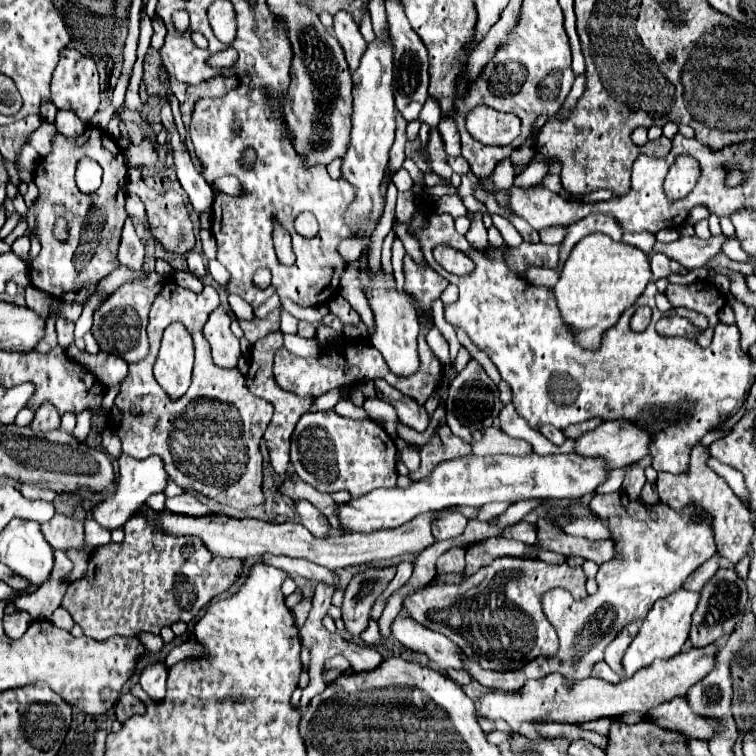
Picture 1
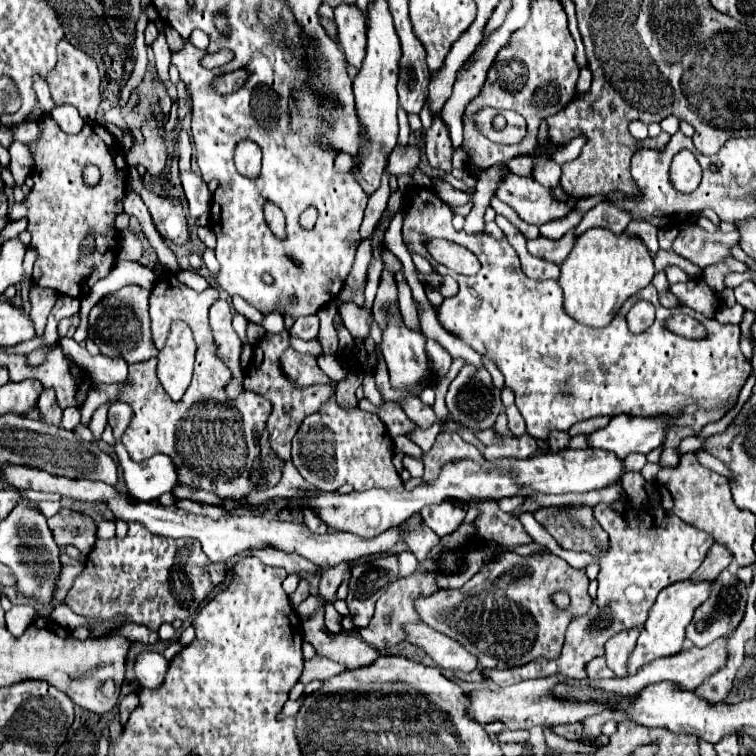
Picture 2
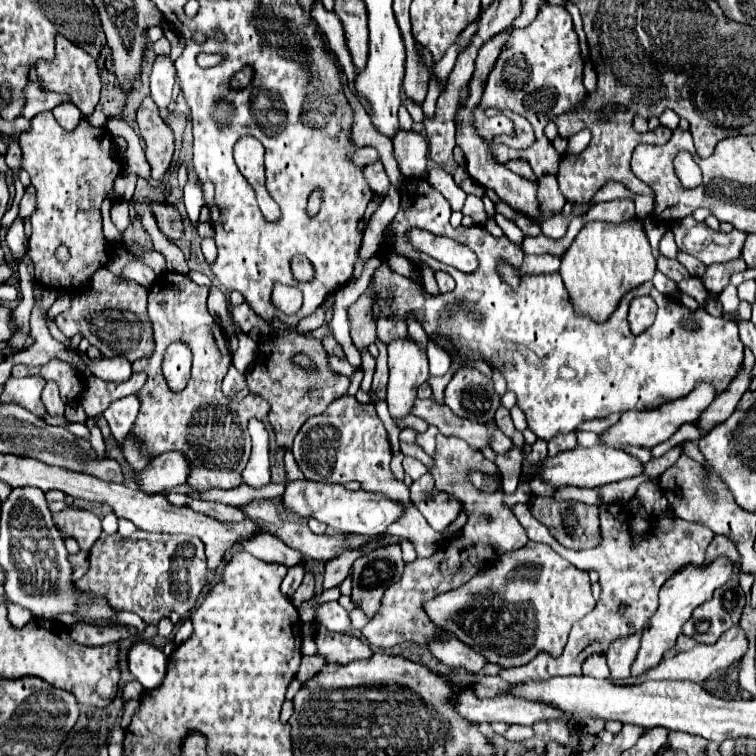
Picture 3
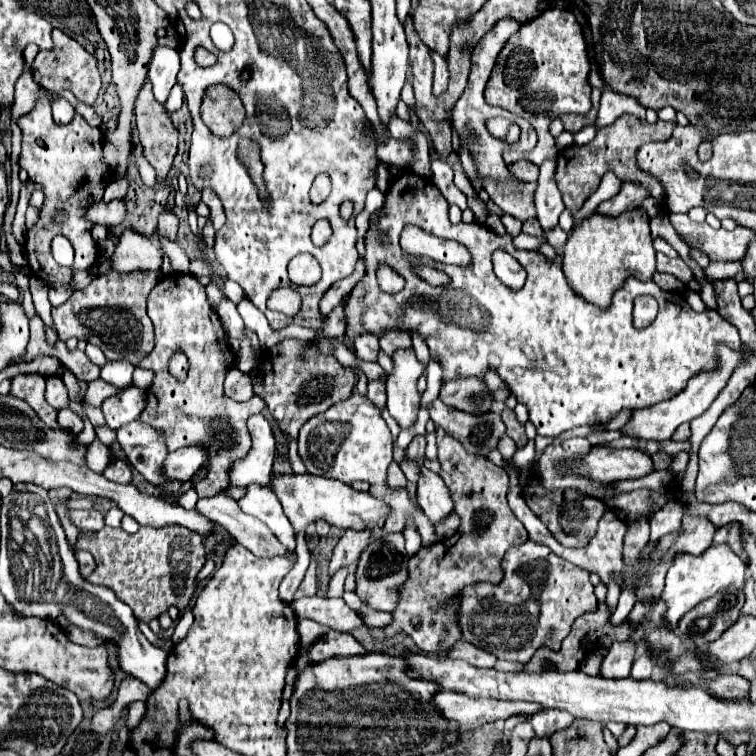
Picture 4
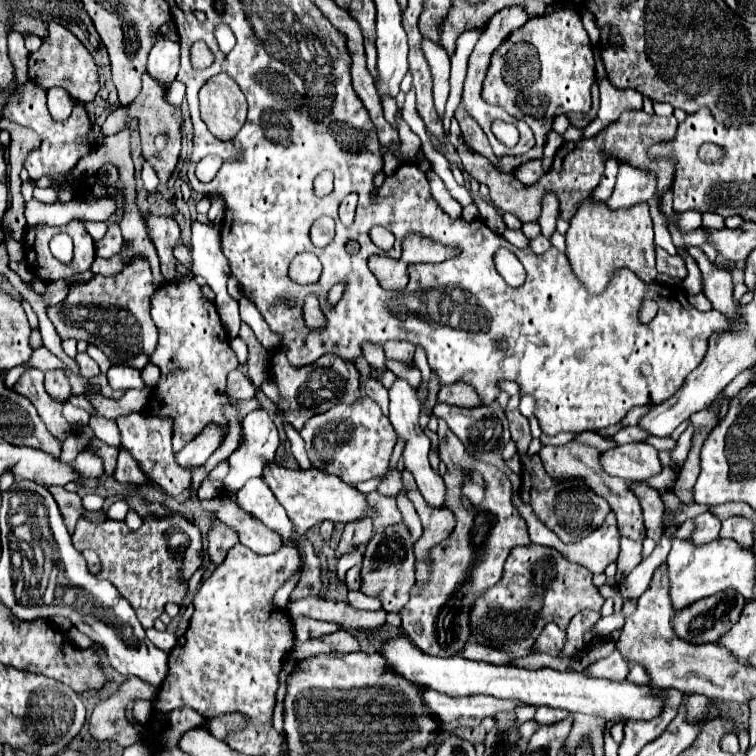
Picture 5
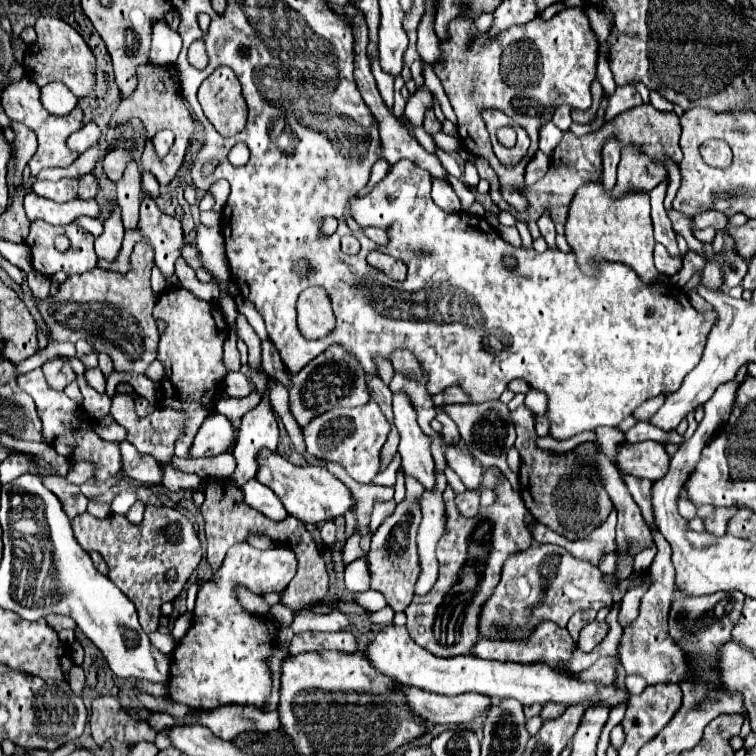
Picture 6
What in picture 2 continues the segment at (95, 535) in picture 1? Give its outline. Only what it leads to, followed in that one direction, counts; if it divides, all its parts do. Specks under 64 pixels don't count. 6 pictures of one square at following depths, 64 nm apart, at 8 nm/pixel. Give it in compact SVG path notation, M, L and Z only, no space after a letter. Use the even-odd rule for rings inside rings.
M100 520L98 522L98 538L112 538L116 534L116 522L114 520Z

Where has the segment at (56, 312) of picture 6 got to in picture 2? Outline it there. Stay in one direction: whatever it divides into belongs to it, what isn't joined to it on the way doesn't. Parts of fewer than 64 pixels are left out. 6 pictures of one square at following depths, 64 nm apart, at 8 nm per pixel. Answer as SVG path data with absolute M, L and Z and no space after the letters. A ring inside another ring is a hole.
M124 286L118 292L102 298L88 316L88 338L100 348L104 356L120 356L128 364L152 358L158 354L150 336L150 318L148 308L132 306L132 286ZM74 314L74 316L68 316L68 318L62 318L60 324L58 324L58 332L60 336L72 336L76 332L80 324L80 314Z

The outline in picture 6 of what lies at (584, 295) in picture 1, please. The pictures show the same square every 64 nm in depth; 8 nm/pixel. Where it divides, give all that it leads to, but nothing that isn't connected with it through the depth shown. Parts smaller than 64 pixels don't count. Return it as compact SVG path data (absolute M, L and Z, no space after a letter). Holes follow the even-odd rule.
M602 180L584 182L568 210L566 220L566 240L572 246L576 260L584 272L592 272L588 264L590 258L596 260L612 260L630 266L642 282L656 282L658 270L652 262L654 252L654 236L652 236L652 220L650 220L650 196L648 192L632 192L632 196L624 196L624 200L612 200L612 192L604 188Z

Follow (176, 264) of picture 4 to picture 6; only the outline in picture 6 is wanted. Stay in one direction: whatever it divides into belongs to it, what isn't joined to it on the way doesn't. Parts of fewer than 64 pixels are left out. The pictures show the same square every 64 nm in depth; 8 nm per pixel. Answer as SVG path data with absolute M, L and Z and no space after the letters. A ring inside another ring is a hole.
M186 244L182 248L182 256L188 260L188 264L192 268L200 268L202 266L202 258L200 258L200 250L196 248L196 244Z

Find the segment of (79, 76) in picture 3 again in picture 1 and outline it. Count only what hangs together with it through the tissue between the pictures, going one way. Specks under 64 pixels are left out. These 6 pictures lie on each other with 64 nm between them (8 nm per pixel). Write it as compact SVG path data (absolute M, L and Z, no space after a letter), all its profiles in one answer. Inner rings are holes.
M64 48L60 52L60 62L52 74L50 92L52 92L52 102L56 104L58 110L62 110L62 108L74 110L78 114L78 118L88 124L100 104L100 84L98 84L96 62L90 56L84 56L82 52L74 50L74 48Z

